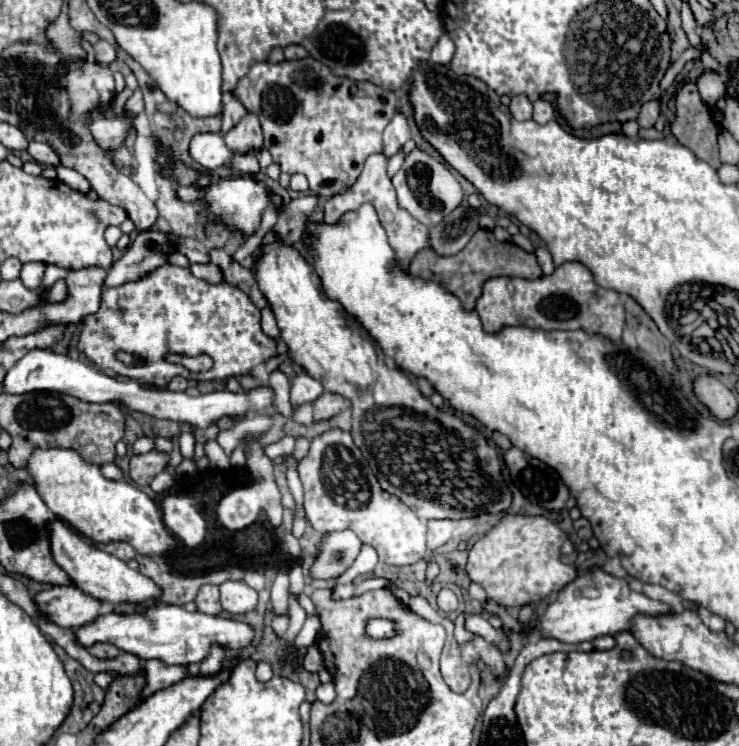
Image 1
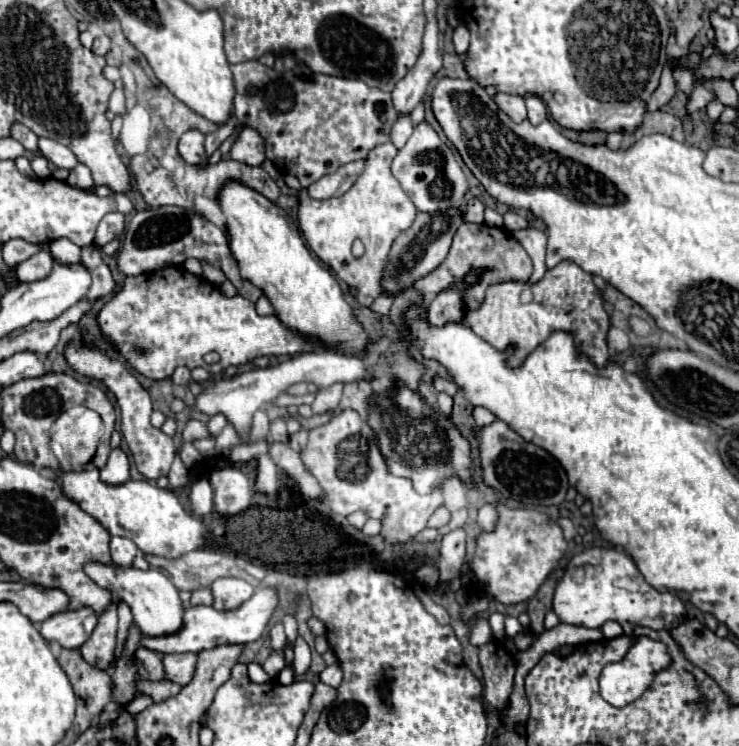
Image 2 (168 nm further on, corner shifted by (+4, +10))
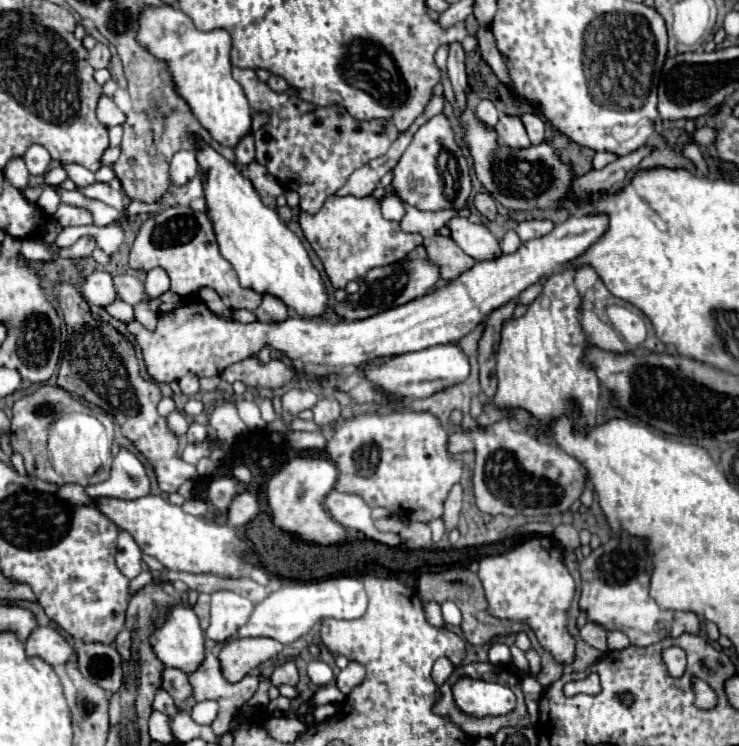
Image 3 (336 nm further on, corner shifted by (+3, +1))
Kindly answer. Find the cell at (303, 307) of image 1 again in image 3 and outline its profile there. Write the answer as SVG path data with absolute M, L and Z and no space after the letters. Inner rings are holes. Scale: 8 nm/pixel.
M196 139L196 159L204 175L206 213L214 225L220 253L234 267L240 285L258 293L276 295L302 317L320 317L328 295L302 241L284 225L274 209L262 203L252 183L236 169L236 165L202 139Z

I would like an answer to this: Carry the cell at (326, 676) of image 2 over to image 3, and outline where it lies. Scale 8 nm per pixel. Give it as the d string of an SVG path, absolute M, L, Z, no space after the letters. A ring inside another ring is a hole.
M350 661L348 667L342 669L340 675L336 677L336 685L340 687L342 693L348 695L354 687L358 687L364 681L364 675L366 675L364 667L360 663L356 663L356 661Z

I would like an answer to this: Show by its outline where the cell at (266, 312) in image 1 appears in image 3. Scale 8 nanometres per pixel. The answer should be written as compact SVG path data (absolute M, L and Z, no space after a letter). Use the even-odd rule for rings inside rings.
M266 293L262 305L256 309L256 317L262 323L282 323L284 319L288 319L288 307L282 299Z

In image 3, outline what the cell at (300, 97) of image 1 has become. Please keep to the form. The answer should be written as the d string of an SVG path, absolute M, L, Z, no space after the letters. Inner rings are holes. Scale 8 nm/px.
M234 67L232 75L242 85L252 113L266 111L276 119L254 133L256 161L264 165L284 189L300 195L300 209L308 211L308 215L316 215L326 197L336 195L358 167L384 155L398 137L398 129L386 119L356 121L340 107L316 107L304 103L294 89L274 93L252 69Z

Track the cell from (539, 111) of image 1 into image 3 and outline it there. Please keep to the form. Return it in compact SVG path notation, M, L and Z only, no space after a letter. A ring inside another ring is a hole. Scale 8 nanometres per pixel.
M526 113L526 115L522 115L522 123L526 127L526 133L528 133L528 139L532 145L544 141L544 121L540 115Z

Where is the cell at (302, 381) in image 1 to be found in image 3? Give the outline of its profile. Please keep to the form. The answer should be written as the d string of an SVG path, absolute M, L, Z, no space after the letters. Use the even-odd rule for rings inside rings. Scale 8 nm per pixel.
M288 389L282 395L282 409L292 415L298 415L304 409L312 409L316 403L318 403L318 395L306 389Z

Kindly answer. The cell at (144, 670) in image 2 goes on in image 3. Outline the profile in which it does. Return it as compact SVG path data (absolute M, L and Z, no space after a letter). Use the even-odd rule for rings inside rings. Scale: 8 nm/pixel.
M166 667L164 675L162 675L162 687L164 691L168 691L176 703L188 701L192 697L192 685L188 683L188 675L180 669L172 669Z

